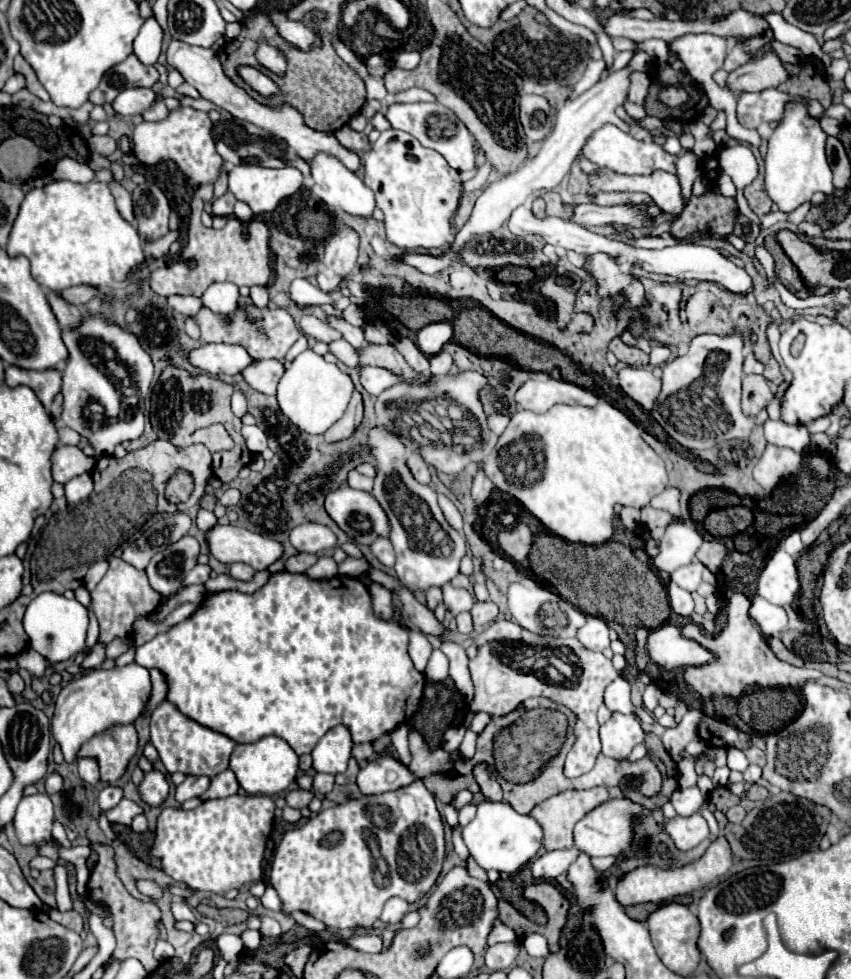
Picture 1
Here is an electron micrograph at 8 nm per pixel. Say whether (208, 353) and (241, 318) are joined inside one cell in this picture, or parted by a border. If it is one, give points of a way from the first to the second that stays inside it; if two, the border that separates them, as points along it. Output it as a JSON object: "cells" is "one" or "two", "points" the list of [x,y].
{"cells":"two","points":[[202,343],[225,343],[239,345],[240,347],[245,348],[245,350],[247,350],[247,352],[254,359],[256,359]]}

